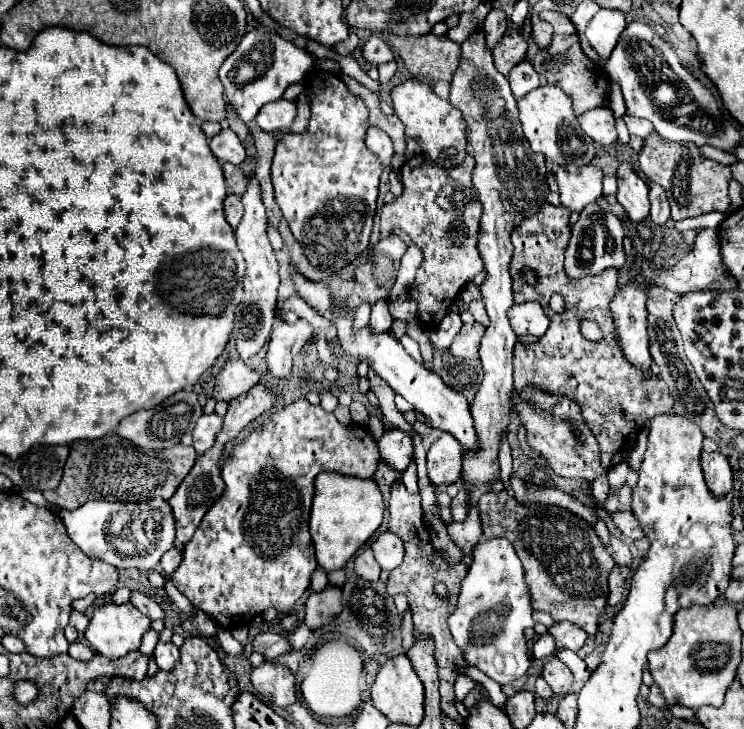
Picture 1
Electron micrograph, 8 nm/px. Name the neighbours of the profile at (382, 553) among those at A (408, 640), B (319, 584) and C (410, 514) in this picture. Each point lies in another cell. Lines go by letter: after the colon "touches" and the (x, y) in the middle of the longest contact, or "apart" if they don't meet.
A: apart
B: apart
C: touches (403, 547)

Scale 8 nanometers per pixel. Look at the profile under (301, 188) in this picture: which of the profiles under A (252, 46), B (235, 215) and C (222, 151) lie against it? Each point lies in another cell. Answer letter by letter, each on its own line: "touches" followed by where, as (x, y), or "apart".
A: touches (307, 72)
B: apart
C: apart

